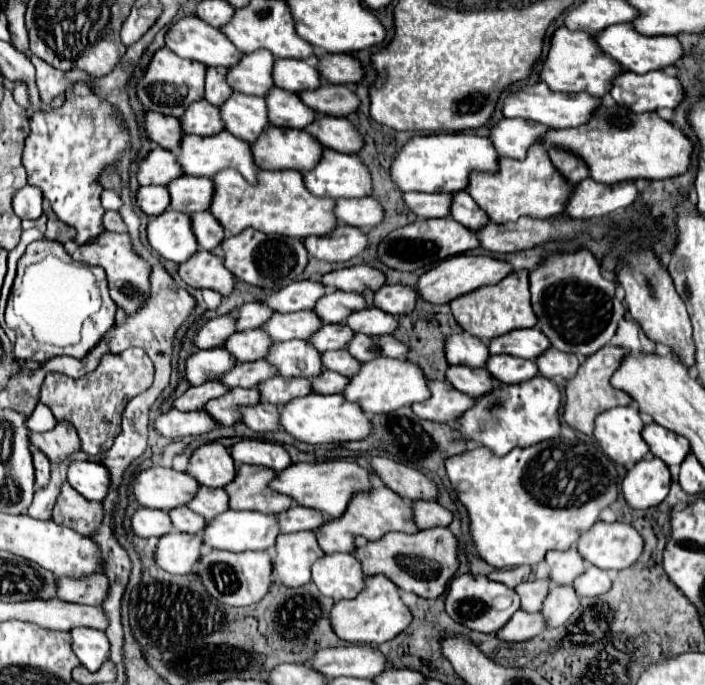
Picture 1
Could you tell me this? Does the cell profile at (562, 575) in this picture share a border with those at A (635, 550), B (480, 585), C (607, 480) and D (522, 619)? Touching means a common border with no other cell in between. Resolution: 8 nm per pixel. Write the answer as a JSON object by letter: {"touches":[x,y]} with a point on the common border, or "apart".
{"A":{"touches":[581,555]},"B":"apart","C":{"touches":[559,549]},"D":"apart"}

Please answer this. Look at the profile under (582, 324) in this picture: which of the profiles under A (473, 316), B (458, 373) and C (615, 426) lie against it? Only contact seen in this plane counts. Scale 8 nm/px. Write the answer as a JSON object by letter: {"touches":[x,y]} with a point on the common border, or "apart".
{"A":{"touches":[530,300]},"B":"apart","C":"apart"}

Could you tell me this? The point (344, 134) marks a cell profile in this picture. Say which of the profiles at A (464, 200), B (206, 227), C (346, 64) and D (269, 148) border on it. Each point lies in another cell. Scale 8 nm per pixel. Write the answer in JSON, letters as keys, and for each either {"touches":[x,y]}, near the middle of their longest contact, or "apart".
{"A":"apart","B":"apart","C":"apart","D":{"touches":[315,138]}}

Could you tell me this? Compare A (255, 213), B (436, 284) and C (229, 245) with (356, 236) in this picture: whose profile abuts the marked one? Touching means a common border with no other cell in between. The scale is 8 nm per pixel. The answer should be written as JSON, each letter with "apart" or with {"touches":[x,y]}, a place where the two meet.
{"A":{"touches":[321,235]},"B":"apart","C":{"touches":[307,249]}}

